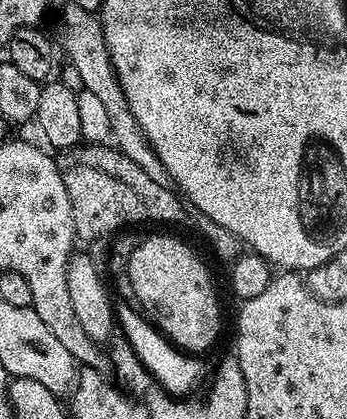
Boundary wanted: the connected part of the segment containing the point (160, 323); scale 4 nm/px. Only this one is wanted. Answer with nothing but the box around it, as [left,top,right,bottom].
[126,235,222,353]

